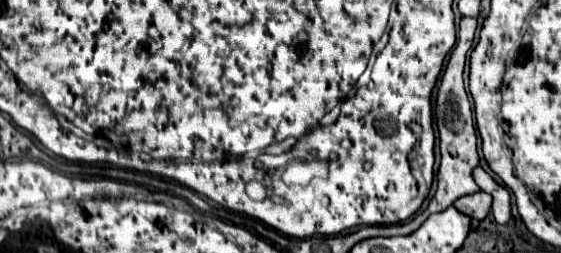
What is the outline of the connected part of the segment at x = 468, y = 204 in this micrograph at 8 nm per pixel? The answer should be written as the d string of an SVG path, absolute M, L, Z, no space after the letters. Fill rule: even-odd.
M479 191L479 193L473 193L473 195L467 195L467 197L461 197L461 201L455 203L455 207L473 217L473 219L485 219L489 213L491 213L491 205L493 205L493 197Z

